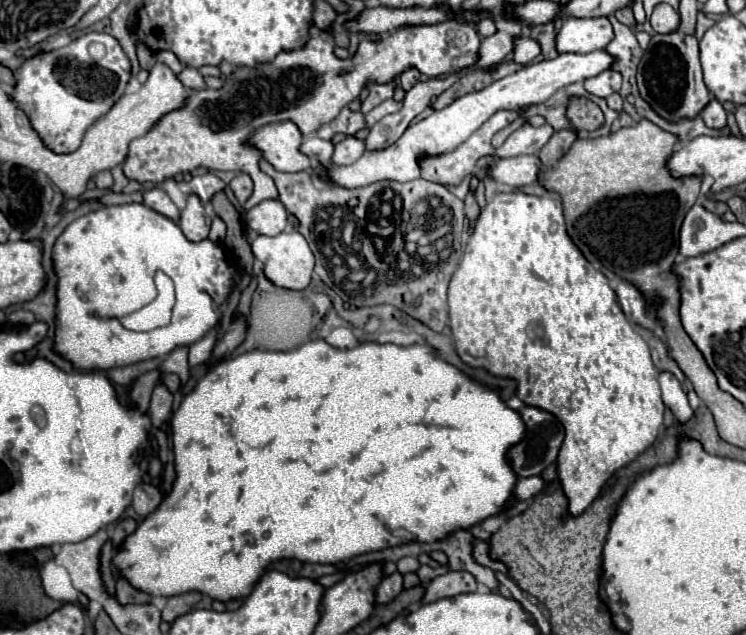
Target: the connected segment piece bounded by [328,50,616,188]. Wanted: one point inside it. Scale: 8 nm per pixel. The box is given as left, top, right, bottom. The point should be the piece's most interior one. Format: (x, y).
(444, 130)

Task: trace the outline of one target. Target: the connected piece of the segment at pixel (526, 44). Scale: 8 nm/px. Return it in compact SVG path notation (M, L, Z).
M524 36L516 38L516 42L514 42L514 60L518 64L528 64L528 60L534 60L538 56L538 52L540 52L540 44L536 40L524 38Z

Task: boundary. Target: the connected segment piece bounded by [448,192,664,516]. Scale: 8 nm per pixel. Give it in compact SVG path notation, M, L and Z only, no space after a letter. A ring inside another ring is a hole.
M498 192L486 208L482 208L482 214L476 222L474 234L470 236L466 244L464 258L454 272L450 286L448 286L448 314L450 314L450 330L452 336L456 334L456 352L460 360L472 368L484 368L486 372L500 376L500 378L514 378L516 380L516 396L526 404L540 410L546 410L554 414L560 424L564 426L564 442L558 452L556 468L558 468L558 480L562 484L562 490L568 498L568 512L572 516L582 514L592 500L598 496L604 482L622 466L632 462L638 454L642 454L658 436L658 430L664 420L664 404L660 398L660 386L658 386L658 372L650 358L650 348L644 342L644 338L632 328L632 324L626 320L622 308L616 302L614 290L608 286L608 278L594 270L592 264L580 254L580 250L572 244L572 240L566 234L564 216L562 216L562 202L552 198L538 198L538 196L526 196L522 192Z

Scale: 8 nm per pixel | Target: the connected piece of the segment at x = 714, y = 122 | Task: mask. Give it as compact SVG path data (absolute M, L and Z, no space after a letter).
M710 100L710 104L702 110L702 120L706 122L708 128L714 128L714 130L720 130L726 126L726 112L722 108L722 104L718 100Z

